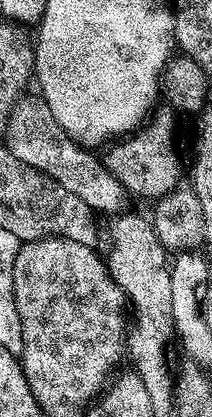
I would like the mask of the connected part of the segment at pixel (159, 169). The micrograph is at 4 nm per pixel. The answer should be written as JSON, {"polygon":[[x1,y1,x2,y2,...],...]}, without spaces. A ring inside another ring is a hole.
{"polygon":[[161,103,143,127,119,139,107,149,108,153,103,153,102,159,110,174,114,174,114,178,118,178,125,191,133,197,145,196,149,202,155,202,181,187,180,152,176,149,175,138,172,137,172,123,176,119,178,116,172,105]]}

